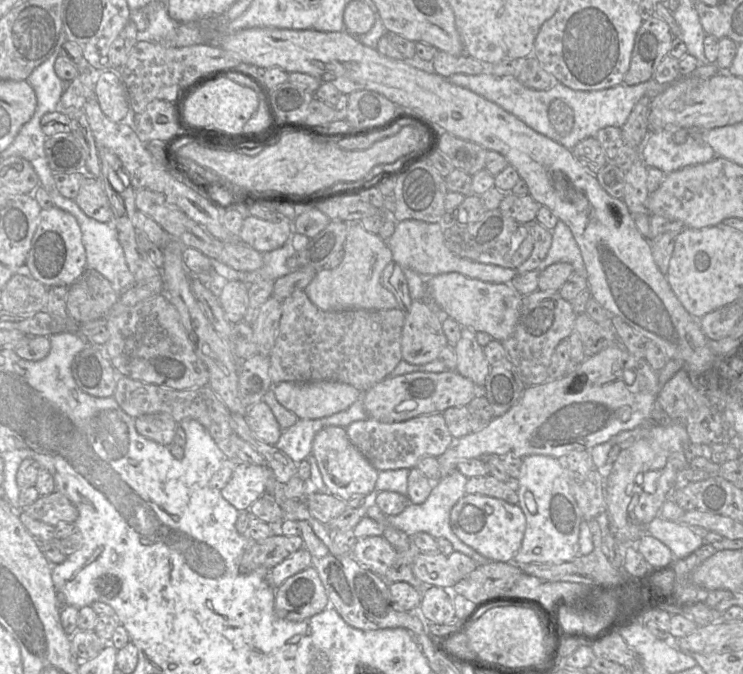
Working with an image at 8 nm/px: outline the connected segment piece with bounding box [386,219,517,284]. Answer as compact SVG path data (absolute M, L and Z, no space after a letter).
M415 219L397 222L394 233L386 240L392 251L393 262L400 265L403 270L411 269L425 278L457 272L469 278L499 284L511 282L517 275L516 269L480 263L454 254L445 245L443 229L443 223L429 223Z

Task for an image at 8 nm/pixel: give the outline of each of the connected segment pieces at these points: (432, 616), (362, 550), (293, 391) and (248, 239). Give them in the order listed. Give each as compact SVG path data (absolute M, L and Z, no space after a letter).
M430 586L422 595L418 613L437 624L453 623L456 619L453 599L444 588Z
M370 536L357 539L352 557L364 568L384 575L395 564L398 551L384 536Z
M337 381L280 382L273 384L277 401L302 419L319 419L349 408L363 392Z
M246 214L238 237L241 242L265 253L282 247L294 232L293 222L271 222Z

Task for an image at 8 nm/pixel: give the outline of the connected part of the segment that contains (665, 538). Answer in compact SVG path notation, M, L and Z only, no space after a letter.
M657 515L648 525L648 534L664 543L673 553L674 559L681 559L702 545L711 544L696 535L689 526Z

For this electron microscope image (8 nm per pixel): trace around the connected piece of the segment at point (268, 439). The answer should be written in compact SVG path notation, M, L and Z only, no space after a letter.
M257 402L248 407L244 418L259 439L269 445L275 445L278 442L283 431L265 402Z

